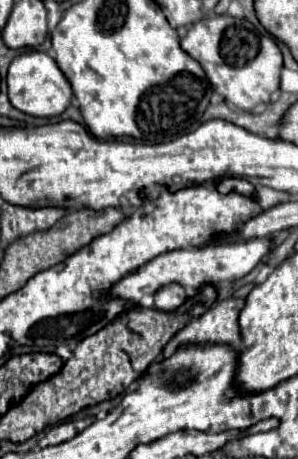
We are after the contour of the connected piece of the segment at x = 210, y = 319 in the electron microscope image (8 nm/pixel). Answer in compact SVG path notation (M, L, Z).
M226 298L216 302L206 314L192 318L166 346L164 346L164 358L174 354L174 350L182 344L198 342L198 344L230 344L230 346L240 346L242 336L240 336L240 326L238 326L238 316L240 310L244 308L242 298Z

